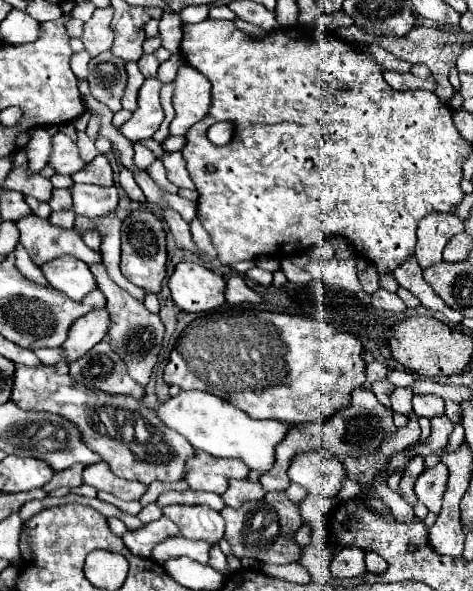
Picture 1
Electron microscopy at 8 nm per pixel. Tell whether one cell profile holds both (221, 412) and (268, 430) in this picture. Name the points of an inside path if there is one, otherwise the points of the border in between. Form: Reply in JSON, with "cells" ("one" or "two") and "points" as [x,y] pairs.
{"cells":"one","points":[[243,428]]}

